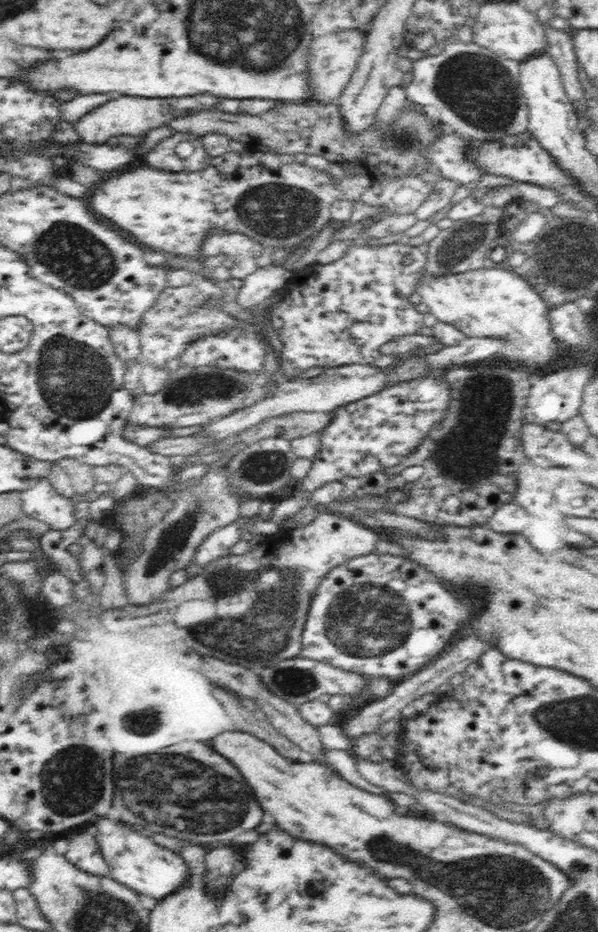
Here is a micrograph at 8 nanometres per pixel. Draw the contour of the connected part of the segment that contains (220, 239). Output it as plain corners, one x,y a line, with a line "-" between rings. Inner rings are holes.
212,230
200,246
202,257
226,255
233,259
232,273
243,277
253,273
260,265
259,259
264,246
244,233

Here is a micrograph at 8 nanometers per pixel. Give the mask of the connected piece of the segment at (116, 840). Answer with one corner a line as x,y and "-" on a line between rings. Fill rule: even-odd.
112,815
100,817
89,826
99,845
99,851
111,869
111,876
125,887
146,895
148,901
155,902
177,891
189,877
187,864
177,850
164,847
150,838
148,829
136,826
140,832
134,832
134,826
126,826
116,821

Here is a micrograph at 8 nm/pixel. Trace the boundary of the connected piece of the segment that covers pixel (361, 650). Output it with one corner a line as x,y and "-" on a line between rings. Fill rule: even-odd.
389,548
383,554
374,553
368,554
368,556
356,556
356,558
348,560
346,564
330,569
330,572
323,579
319,580
319,585
311,598
311,605
307,614
308,620
306,620
306,626
304,626
304,632
302,632
300,656
326,662
345,671
352,671
366,677
374,675
386,676
396,684
432,662
453,640
460,637
463,628
475,617
474,614
476,614
476,606
470,596
451,590
444,582
439,580
439,577
434,576
429,570
424,569
415,561
404,558
400,552

